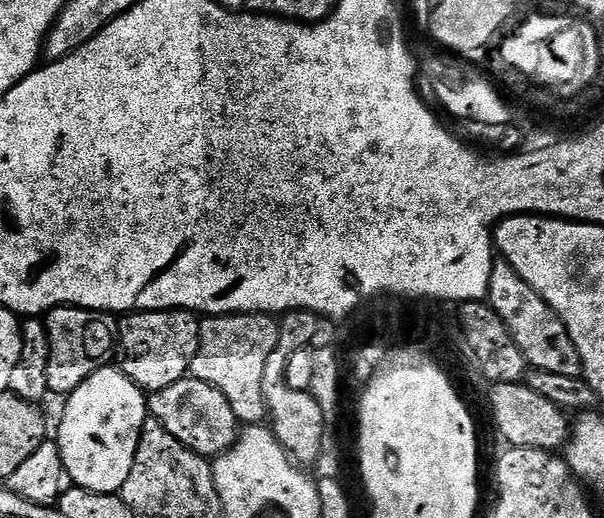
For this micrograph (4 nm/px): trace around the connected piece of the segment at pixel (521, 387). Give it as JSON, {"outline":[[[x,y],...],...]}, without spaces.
{"outline":[[[524,382],[516,384],[495,383],[490,392],[490,408],[494,411],[494,424],[507,441],[516,448],[539,448],[545,452],[557,453],[565,449],[572,431],[571,421],[563,409],[558,408],[548,398],[536,394]]]}

